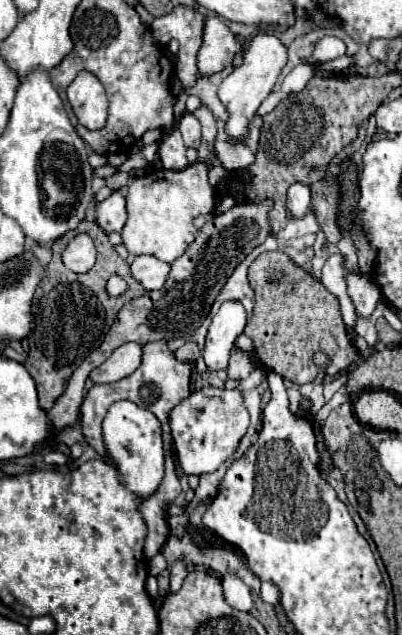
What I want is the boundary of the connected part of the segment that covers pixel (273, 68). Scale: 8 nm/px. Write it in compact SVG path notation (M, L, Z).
M257 33L245 47L243 53L243 63L239 67L235 67L221 83L219 87L219 97L223 101L223 105L229 109L231 117L227 121L225 131L229 133L231 141L243 141L247 135L247 127L249 121L255 117L255 111L259 109L261 101L271 93L273 85L277 83L277 77L281 73L281 69L287 63L287 47L283 45L283 41L275 35L269 33Z

